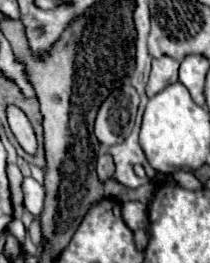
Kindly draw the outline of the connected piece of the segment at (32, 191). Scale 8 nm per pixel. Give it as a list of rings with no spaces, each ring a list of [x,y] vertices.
[[[26,177],[22,183],[22,191],[24,191],[24,207],[38,217],[42,213],[42,205],[44,205],[44,187],[34,181],[32,177]]]

